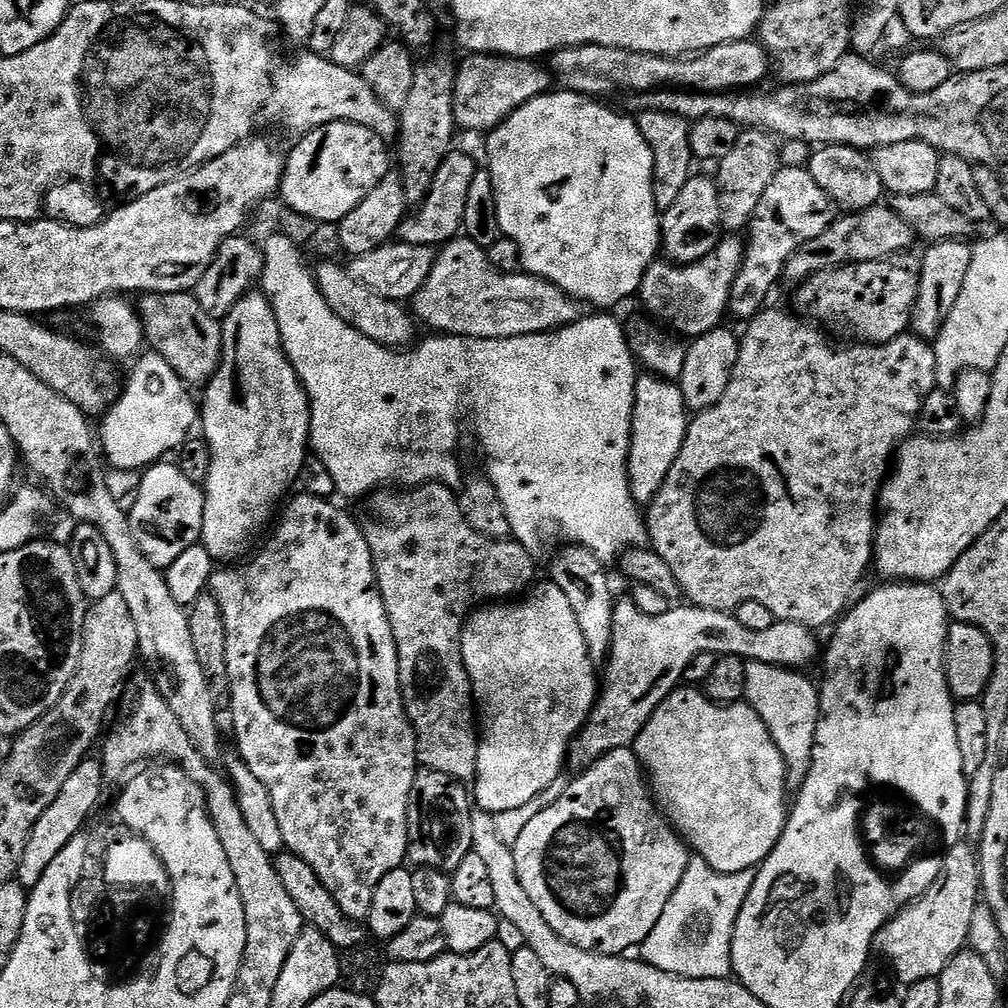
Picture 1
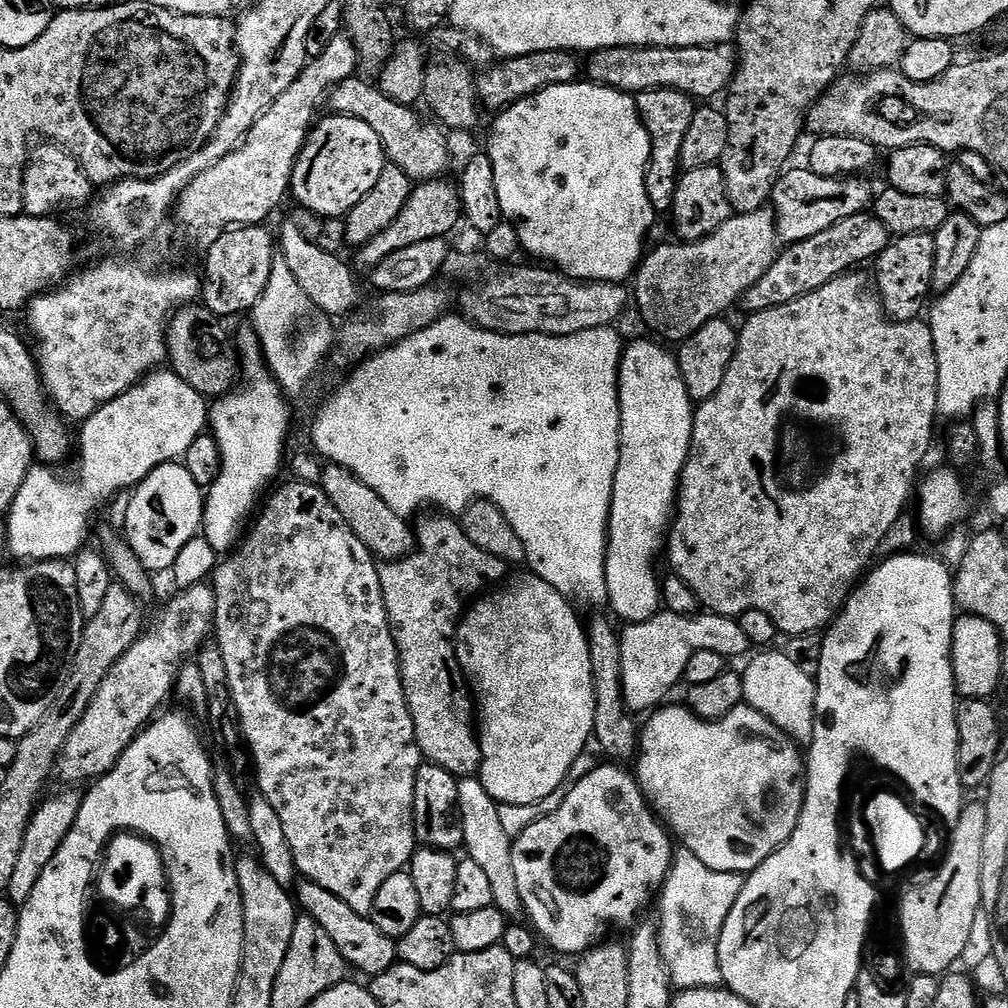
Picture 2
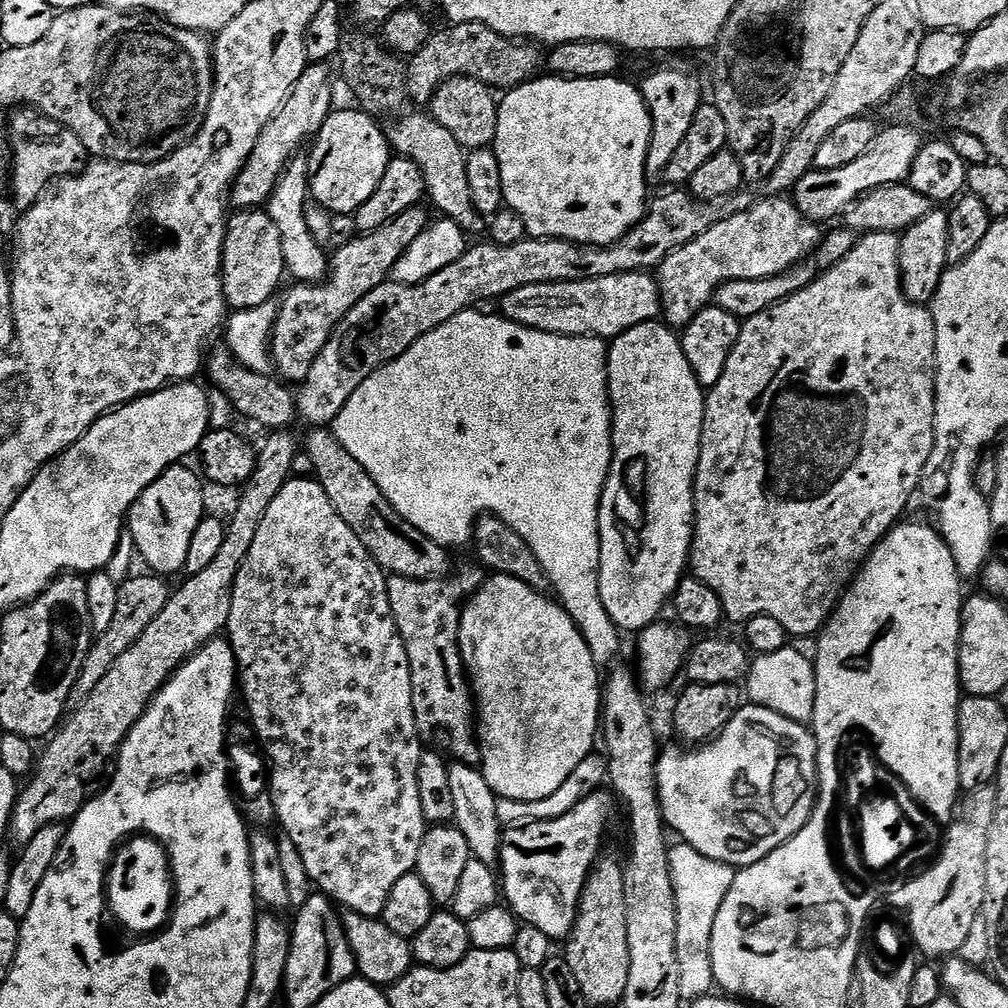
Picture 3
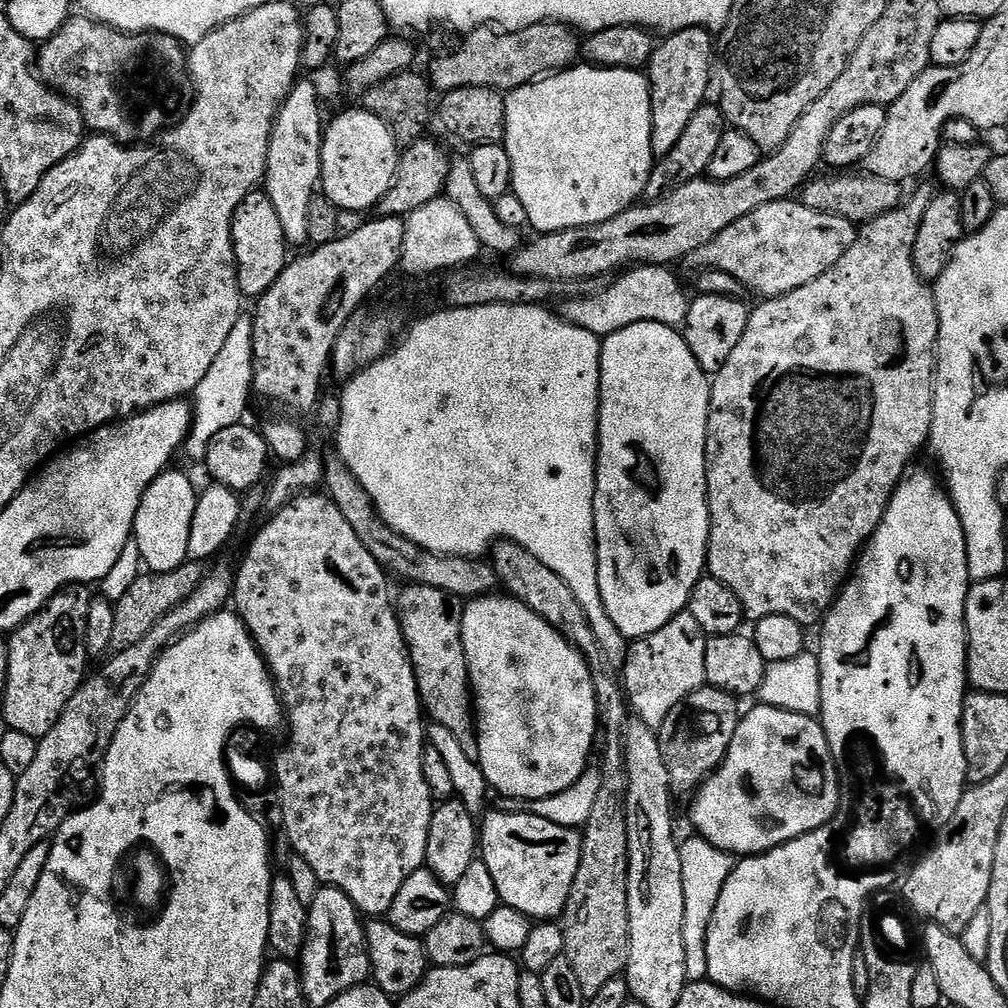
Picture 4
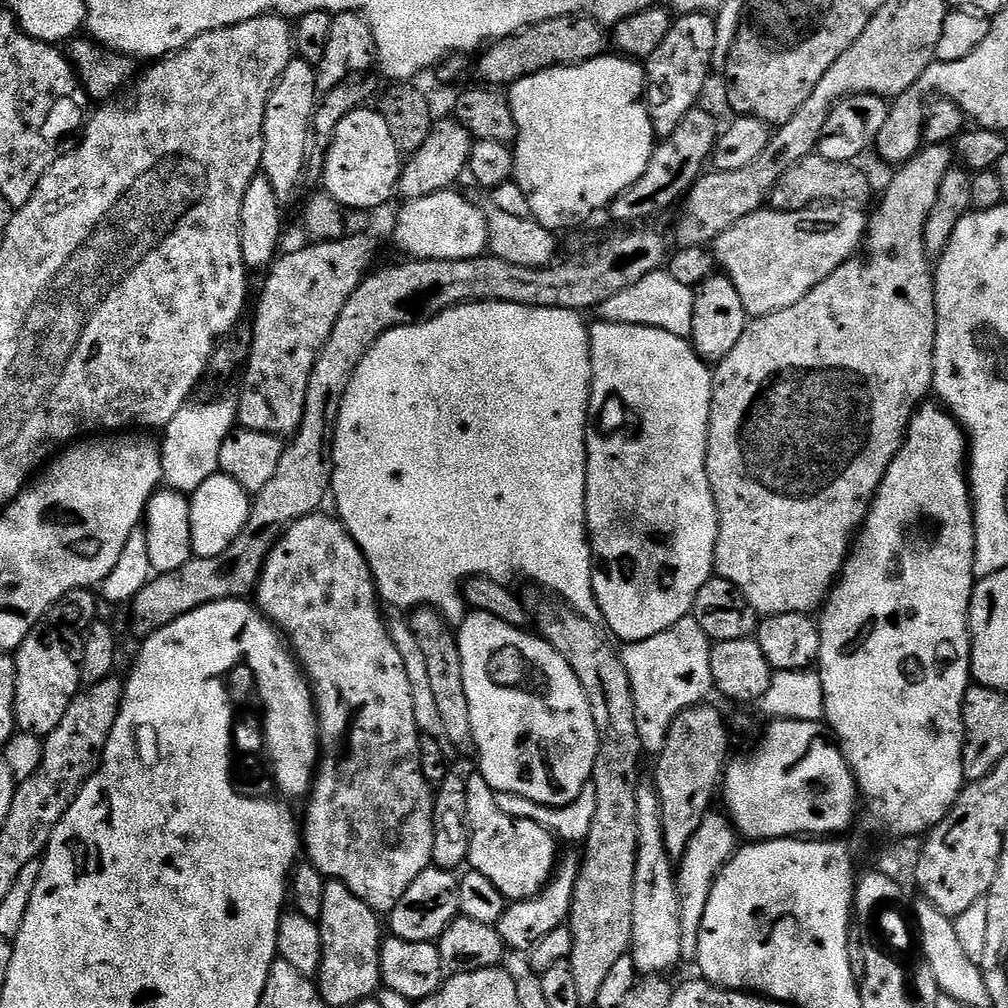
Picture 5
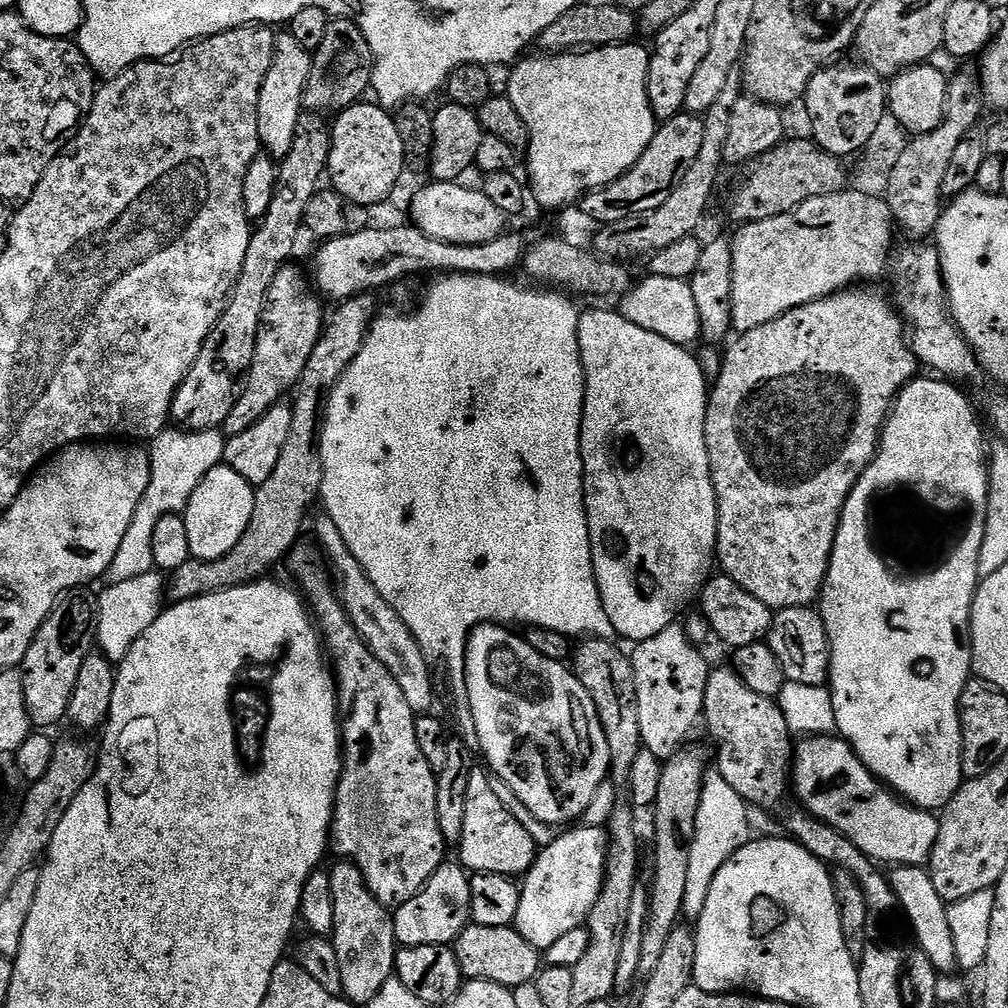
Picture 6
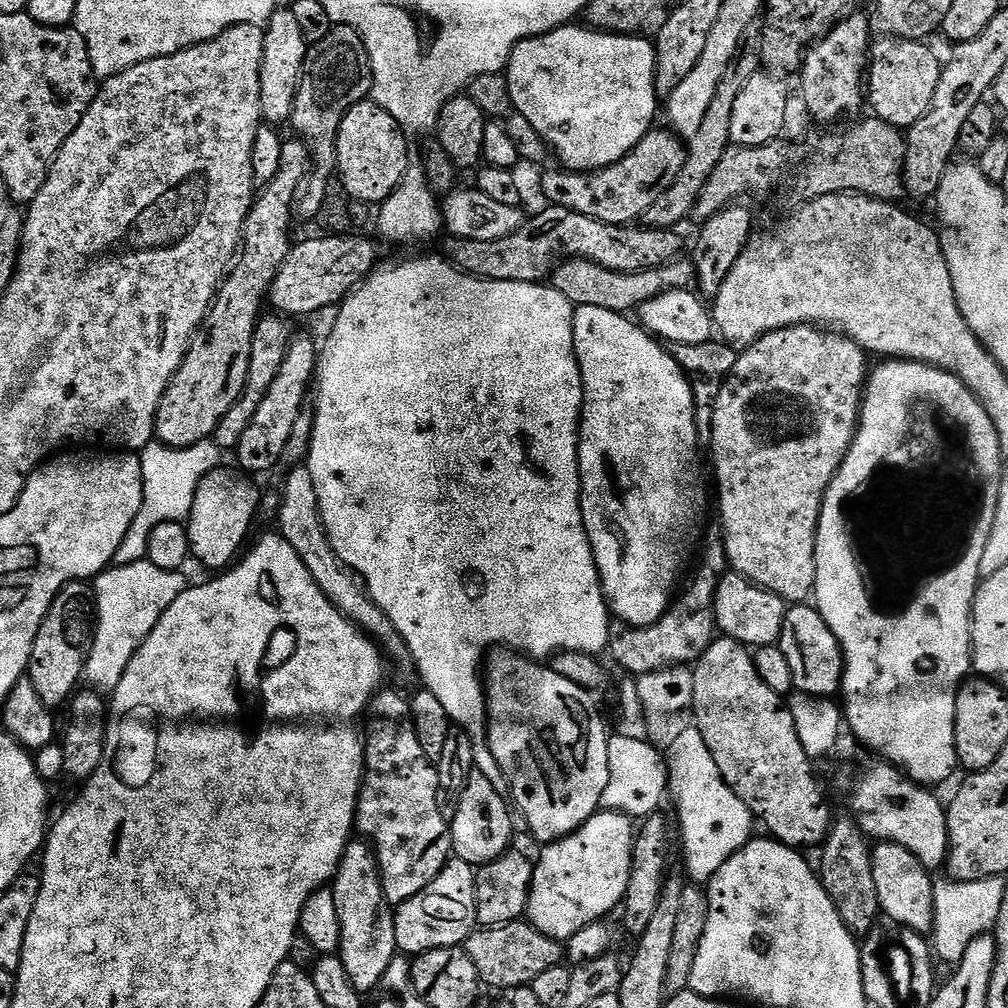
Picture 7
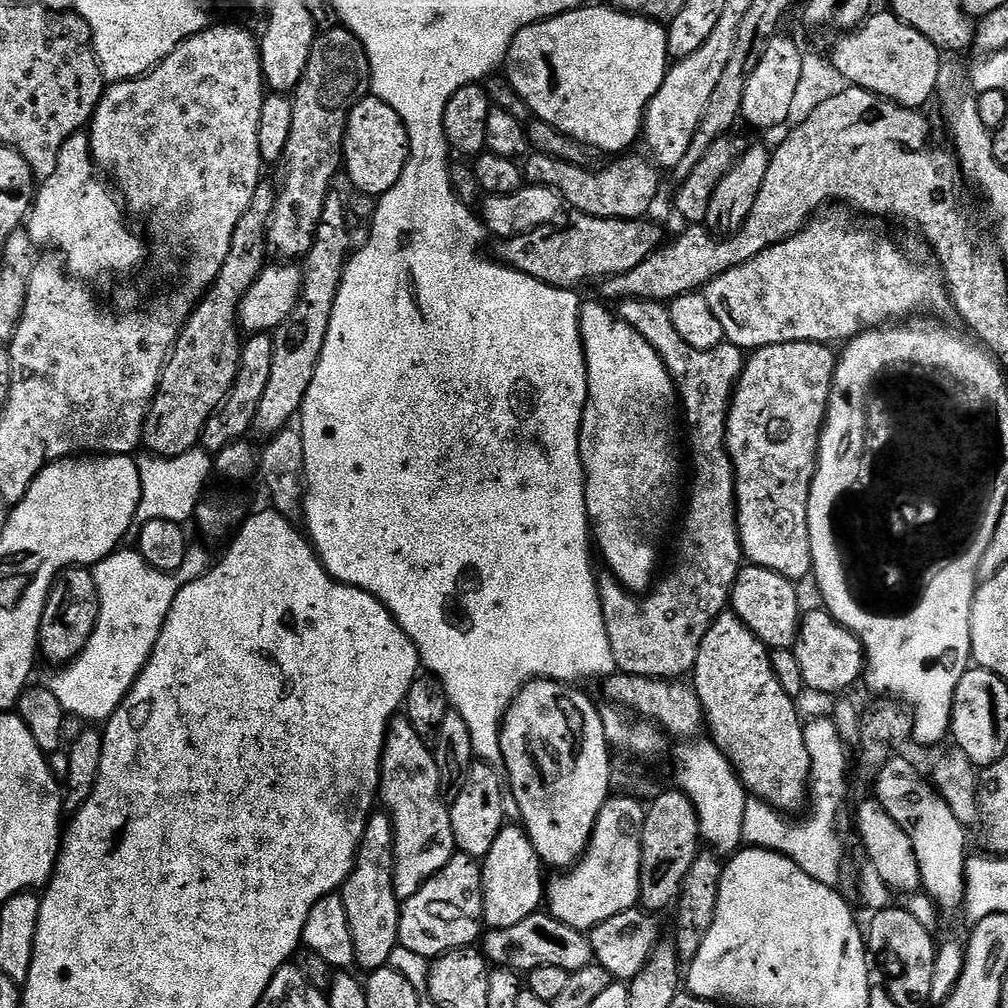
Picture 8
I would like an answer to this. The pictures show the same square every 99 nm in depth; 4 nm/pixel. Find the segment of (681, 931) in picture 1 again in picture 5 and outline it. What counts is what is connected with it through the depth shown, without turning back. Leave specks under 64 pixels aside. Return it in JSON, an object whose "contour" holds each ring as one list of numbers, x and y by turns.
{"contour":[[709,811,704,817,702,826,690,838,690,846,686,846,686,854,678,862,676,873,676,891,680,894,680,917,682,918,682,954,681,961,696,960,698,954,698,934,702,926,702,914,706,914,706,902,710,902,710,890,714,886,717,876,729,860,738,851,738,833,732,827,727,815]]}

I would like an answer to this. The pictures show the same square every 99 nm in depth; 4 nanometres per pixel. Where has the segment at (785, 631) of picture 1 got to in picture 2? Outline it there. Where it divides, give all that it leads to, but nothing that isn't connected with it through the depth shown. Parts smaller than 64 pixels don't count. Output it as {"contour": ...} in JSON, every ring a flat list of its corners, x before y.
{"contour":[[664,610,641,624,628,624,625,629,620,632,622,686,624,701,628,711,633,714,641,714,640,712,644,711,647,713,663,705,664,695,676,683,684,680,686,662,690,662,690,658,694,658,698,650,714,650,714,654,722,654,726,658,744,655,747,657,750,652,750,645,739,619,730,616,679,616]]}

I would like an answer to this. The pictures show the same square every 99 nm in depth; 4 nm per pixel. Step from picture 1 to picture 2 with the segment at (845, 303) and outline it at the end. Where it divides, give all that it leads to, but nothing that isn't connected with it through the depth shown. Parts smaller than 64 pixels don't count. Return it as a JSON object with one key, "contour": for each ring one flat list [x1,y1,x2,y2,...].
{"contour":[[923,232,922,234,910,234,909,236,897,236,888,245,888,249,876,257,876,280,874,276,874,288,884,305,885,312,894,320,918,320,925,315,929,307,928,292,933,291,932,279,934,278,934,250,936,249,935,235]]}

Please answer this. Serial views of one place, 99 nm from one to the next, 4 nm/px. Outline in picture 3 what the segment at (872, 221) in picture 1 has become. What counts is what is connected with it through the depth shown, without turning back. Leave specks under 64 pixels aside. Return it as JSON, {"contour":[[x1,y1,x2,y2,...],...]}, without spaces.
{"contour":[[837,226,833,232,825,231,811,257,801,260,790,270,782,270,782,274,774,274,770,278,738,278,734,282,718,286,714,297,715,307,726,310,726,314,734,314,734,318,741,322,754,318,754,314,762,314,762,310,770,310,770,306,798,294,798,290,808,288,820,273,842,262,842,258,854,250,857,239,857,233,843,226]]}

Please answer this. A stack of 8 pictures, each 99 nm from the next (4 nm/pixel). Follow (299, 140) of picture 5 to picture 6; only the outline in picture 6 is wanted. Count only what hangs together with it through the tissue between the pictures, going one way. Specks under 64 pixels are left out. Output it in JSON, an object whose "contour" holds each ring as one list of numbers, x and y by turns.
{"contour":[[284,30,276,37,276,57,272,59,270,70,262,82,262,94,258,98,258,134,260,135,260,147,267,155,273,158,283,158,290,154,290,146,294,146,294,130,298,130,298,118,304,115,304,91,306,82,310,78,310,66,312,65,312,53,302,50,291,31]]}

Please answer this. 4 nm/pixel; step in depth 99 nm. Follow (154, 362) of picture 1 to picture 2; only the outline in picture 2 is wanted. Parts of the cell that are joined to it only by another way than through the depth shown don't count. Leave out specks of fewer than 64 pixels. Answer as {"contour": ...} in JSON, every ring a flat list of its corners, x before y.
{"contour":[[157,370,149,372,140,383,133,386,130,390,126,390,118,398,111,400,106,406,94,413,86,421,83,421,81,432,78,432,78,455,75,457,76,469,72,472,72,477,55,476,53,469,48,466,34,466,28,471,28,477,24,479,24,485,18,490,18,494,14,498,11,508,8,509,6,523,6,535,8,538,8,551,14,557,17,556,17,561,20,562,35,562,38,560,63,560,65,558,75,557,76,553,81,551,89,543,88,531,92,528,92,519,96,516,96,511,103,504,108,504,115,498,119,492,127,493,129,490,135,489,136,485,141,484,150,473,158,466,170,464,179,461,190,450,190,442,194,442,194,438,205,435,206,429,210,424,210,404,209,401,202,395,198,394,198,390,194,390,194,386,190,386,186,382,182,382,182,378,178,378,176,373,171,370]]}

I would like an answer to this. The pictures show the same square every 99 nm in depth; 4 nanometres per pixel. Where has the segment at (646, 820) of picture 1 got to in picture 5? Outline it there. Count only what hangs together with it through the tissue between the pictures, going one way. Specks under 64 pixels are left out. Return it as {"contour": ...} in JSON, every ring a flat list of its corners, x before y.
{"contour":[[479,774,469,775,466,786,468,829,472,831,467,867,490,878,504,896,505,901,530,900,540,895,558,867,556,844,558,840,538,822,511,817,498,808,496,793]]}

